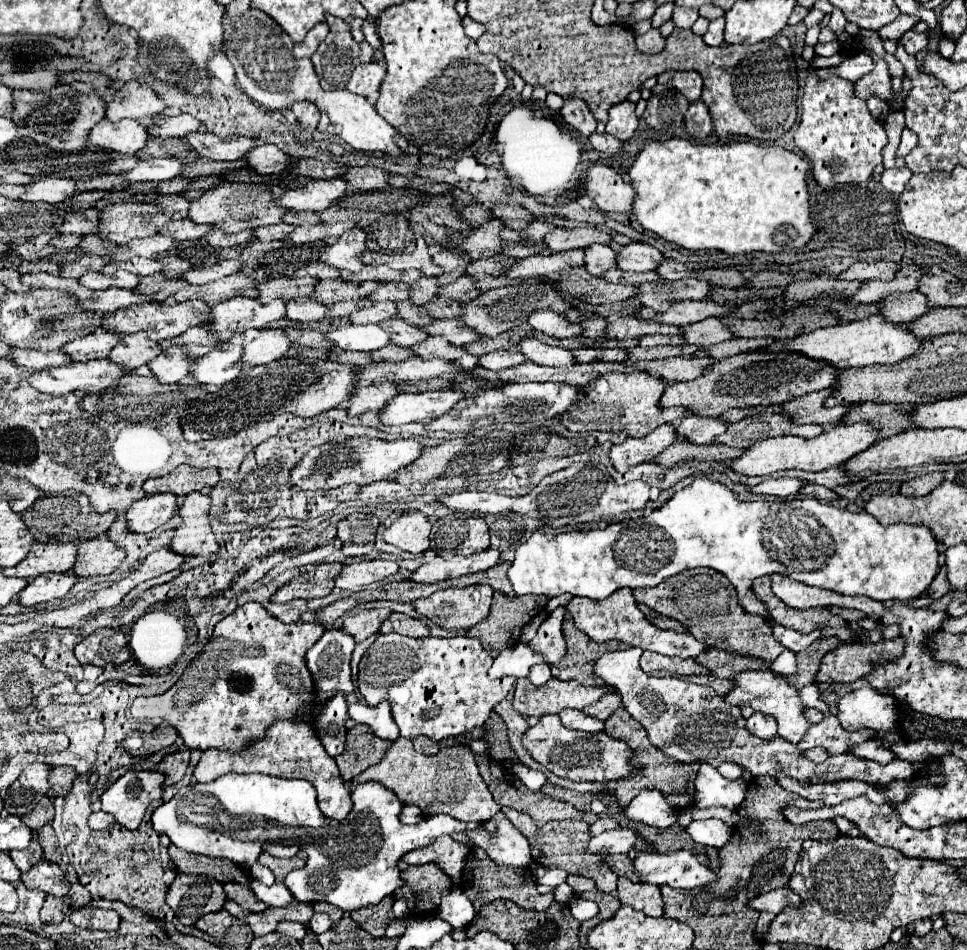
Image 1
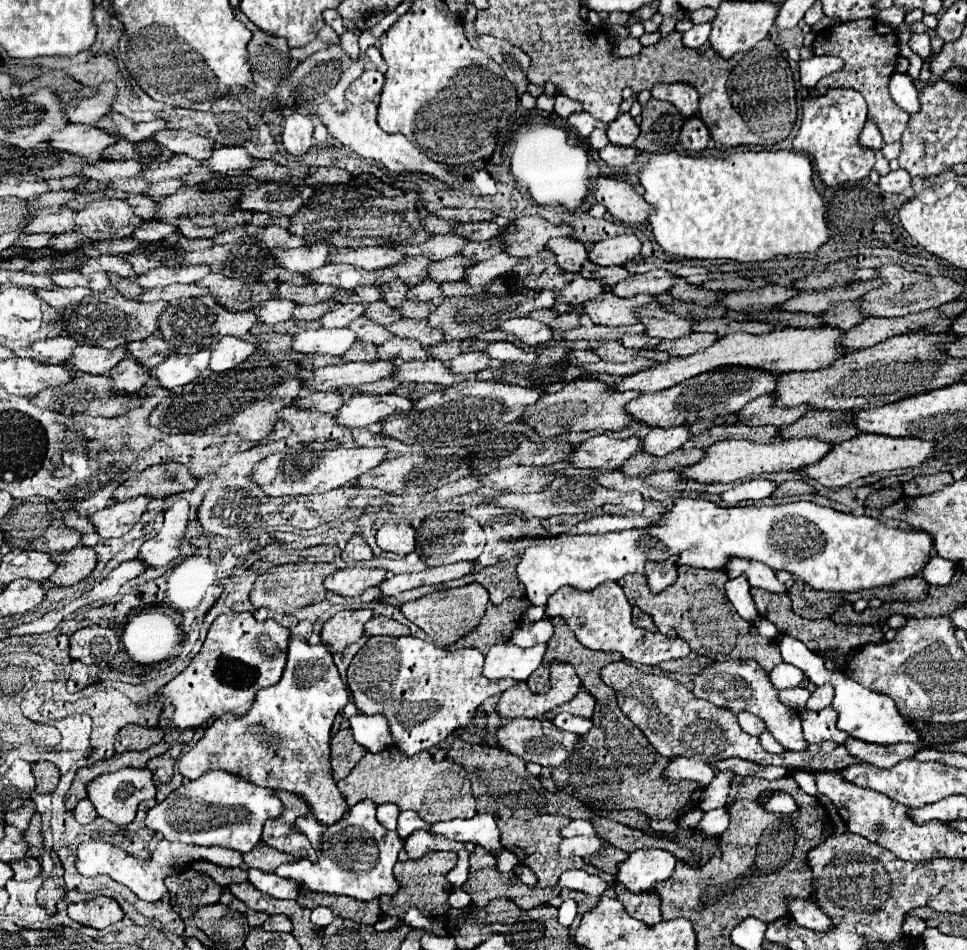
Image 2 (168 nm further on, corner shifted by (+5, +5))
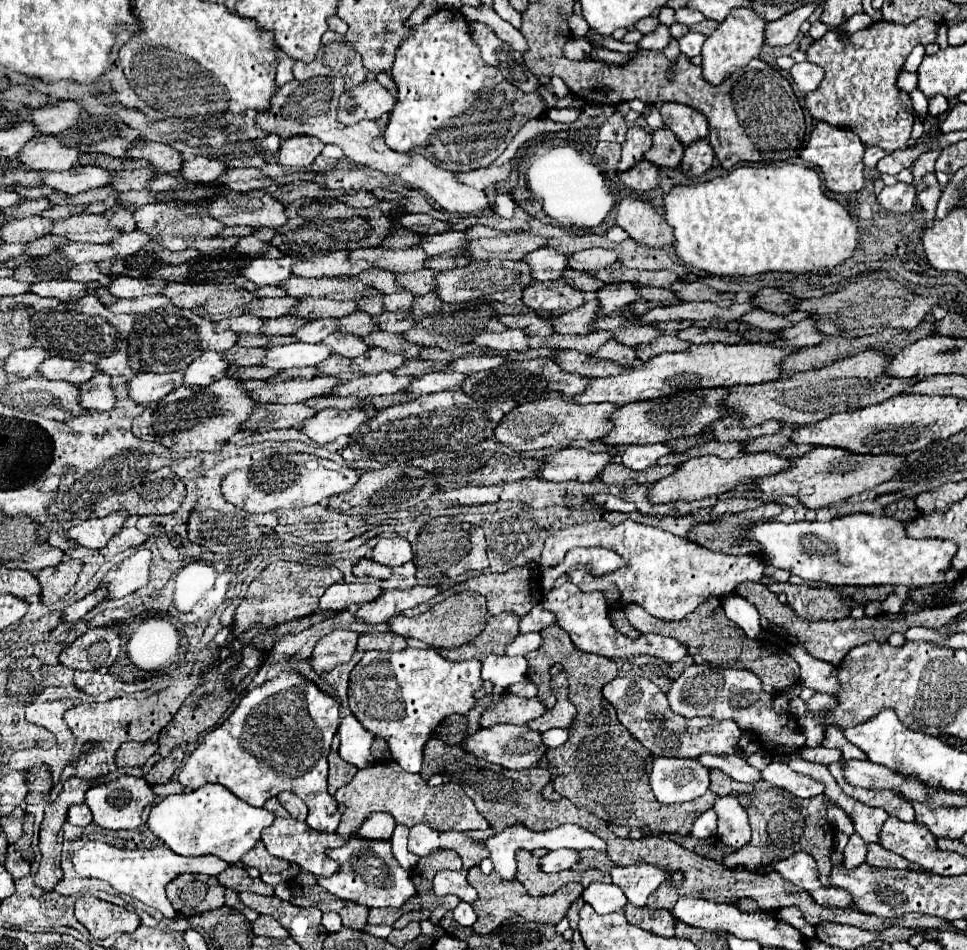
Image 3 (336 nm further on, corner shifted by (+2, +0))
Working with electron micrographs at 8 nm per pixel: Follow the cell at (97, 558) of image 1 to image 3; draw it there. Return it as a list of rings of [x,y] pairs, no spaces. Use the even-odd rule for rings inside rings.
[[[65,560],[57,566],[43,568],[37,572],[37,580],[41,584],[41,600],[43,604],[53,604],[61,600],[77,582],[79,572],[83,570],[81,560]]]

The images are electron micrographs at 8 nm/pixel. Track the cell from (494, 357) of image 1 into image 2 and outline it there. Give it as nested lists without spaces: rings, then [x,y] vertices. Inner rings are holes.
[[[484,351],[462,353],[462,355],[458,355],[458,357],[454,357],[454,359],[450,359],[446,363],[446,367],[450,369],[450,373],[454,373],[454,375],[482,371],[486,365],[488,365],[488,355],[484,355]]]

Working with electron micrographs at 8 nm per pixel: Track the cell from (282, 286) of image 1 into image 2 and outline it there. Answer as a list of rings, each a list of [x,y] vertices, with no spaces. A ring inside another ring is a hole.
[[[208,273],[200,281],[196,281],[200,287],[208,287],[210,295],[226,307],[226,311],[248,311],[256,307],[258,303],[272,299],[272,291],[276,291],[274,281],[270,283],[240,283],[240,279],[224,277],[222,273]]]

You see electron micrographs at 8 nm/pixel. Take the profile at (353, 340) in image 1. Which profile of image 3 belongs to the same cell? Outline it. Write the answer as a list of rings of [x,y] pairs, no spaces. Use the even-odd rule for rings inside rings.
[[[293,342],[285,346],[273,346],[267,350],[267,358],[263,360],[263,366],[269,368],[301,368],[301,366],[317,366],[325,358],[329,358],[333,352],[325,344],[309,344],[309,342]]]

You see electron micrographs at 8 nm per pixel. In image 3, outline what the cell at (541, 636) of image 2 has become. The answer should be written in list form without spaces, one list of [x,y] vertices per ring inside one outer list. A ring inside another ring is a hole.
[[[529,632],[529,634],[519,634],[509,646],[507,646],[507,656],[517,656],[517,654],[529,654],[535,648],[539,648],[539,644],[543,642],[541,632]]]

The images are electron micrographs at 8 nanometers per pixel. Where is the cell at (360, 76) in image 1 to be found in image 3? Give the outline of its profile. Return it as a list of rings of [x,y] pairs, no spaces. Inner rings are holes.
[[[365,80],[357,88],[351,88],[339,98],[339,120],[343,124],[355,124],[359,120],[375,120],[385,112],[391,112],[395,104],[393,94],[377,80]]]

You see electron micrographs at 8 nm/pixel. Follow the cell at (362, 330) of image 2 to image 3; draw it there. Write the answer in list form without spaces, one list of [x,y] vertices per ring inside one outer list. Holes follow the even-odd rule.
[[[333,332],[323,340],[323,344],[331,346],[335,354],[341,354],[345,358],[357,358],[369,350],[367,342],[361,336],[351,336],[347,332]]]

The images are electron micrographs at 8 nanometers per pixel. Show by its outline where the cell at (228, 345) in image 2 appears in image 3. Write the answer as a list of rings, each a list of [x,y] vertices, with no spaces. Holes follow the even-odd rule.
[[[203,352],[185,368],[185,386],[209,386],[227,372],[231,364],[223,352]]]

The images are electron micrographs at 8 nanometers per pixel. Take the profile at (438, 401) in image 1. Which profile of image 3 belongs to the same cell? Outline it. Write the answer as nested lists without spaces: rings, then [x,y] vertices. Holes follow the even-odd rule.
[[[349,408],[349,410],[319,410],[313,418],[305,420],[301,430],[315,440],[317,444],[333,442],[337,436],[351,434],[355,428],[365,424],[371,418],[363,408]]]

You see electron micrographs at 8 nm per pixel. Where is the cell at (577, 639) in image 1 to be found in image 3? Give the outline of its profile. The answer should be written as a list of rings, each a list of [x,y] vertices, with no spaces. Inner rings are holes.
[[[551,624],[551,628],[543,630],[543,644],[539,650],[529,652],[525,658],[529,662],[527,678],[537,686],[537,698],[549,706],[549,668],[559,662],[569,680],[569,700],[577,706],[577,718],[571,728],[571,736],[567,744],[553,748],[547,752],[549,764],[555,766],[557,776],[553,780],[553,788],[569,798],[575,806],[587,808],[591,814],[607,820],[607,824],[615,826],[629,826],[641,828],[649,826],[653,834],[681,834],[687,836],[691,830],[693,820],[713,806],[717,798],[711,790],[703,796],[683,802],[683,804],[659,804],[649,786],[651,774],[651,760],[653,754],[639,744],[619,724],[615,708],[603,700],[603,686],[617,676],[617,662],[605,656],[581,652],[573,646],[571,638],[559,624]]]

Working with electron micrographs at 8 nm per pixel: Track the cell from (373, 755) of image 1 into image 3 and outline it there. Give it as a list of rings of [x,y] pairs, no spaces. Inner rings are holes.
[[[331,752],[329,754],[329,792],[335,794],[341,786],[349,784],[355,772],[357,772],[357,766],[345,762],[339,756],[339,752]]]

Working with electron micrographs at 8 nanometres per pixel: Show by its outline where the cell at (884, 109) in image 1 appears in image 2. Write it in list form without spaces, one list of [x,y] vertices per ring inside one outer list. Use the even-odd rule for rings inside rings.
[[[868,121],[868,123],[864,125],[864,129],[862,129],[862,133],[860,133],[860,143],[862,143],[864,147],[874,149],[874,151],[882,147],[882,135],[880,135],[878,127],[876,127],[872,121]]]

